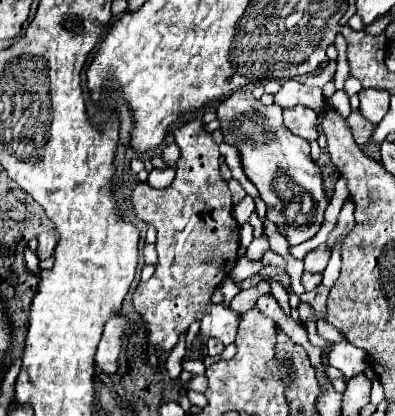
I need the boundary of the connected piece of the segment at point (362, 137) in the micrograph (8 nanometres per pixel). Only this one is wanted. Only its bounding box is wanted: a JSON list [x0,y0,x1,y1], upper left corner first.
[346,110,376,146]

